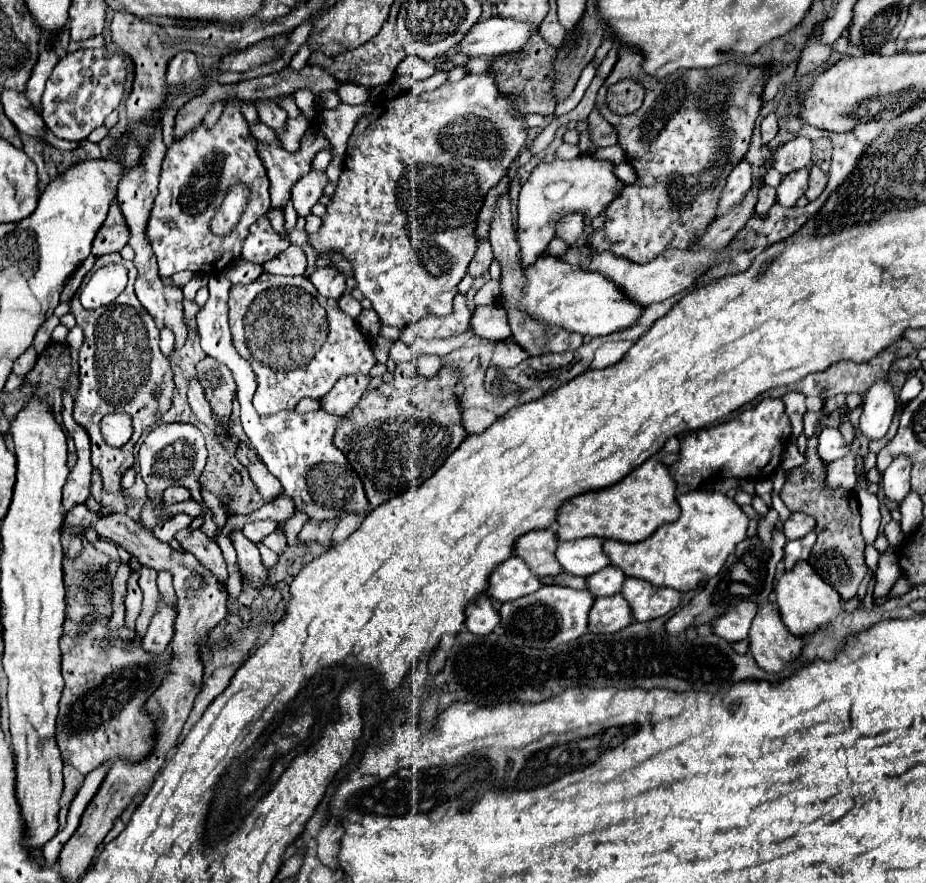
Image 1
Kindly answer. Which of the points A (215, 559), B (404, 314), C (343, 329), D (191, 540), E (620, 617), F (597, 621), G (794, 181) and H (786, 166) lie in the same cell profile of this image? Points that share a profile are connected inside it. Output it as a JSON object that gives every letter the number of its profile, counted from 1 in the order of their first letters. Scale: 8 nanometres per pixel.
{"A":1,"B":2,"C":3,"D":1,"E":4,"F":4,"G":5,"H":6}

